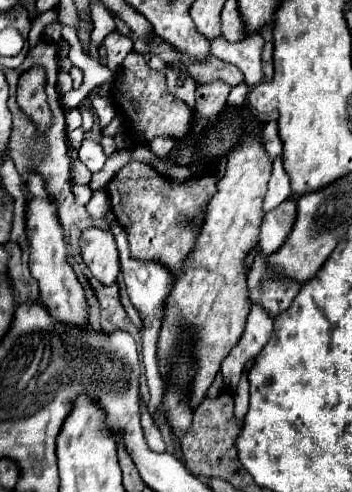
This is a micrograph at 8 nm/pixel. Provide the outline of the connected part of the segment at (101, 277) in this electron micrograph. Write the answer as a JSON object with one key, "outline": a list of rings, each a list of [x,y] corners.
{"outline":[[[87,228],[79,236],[81,258],[101,284],[113,284],[119,274],[119,252],[111,230]]]}

